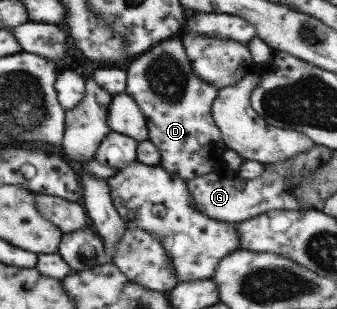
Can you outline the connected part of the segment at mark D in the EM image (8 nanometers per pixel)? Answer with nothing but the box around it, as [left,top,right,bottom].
[123,36,225,181]

